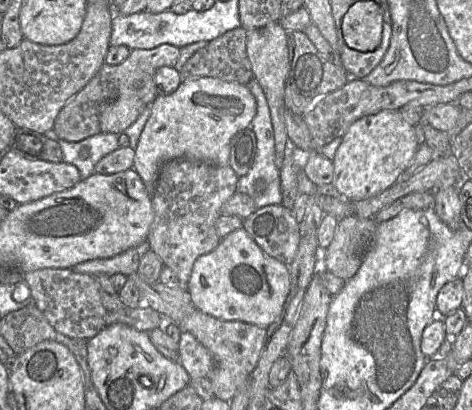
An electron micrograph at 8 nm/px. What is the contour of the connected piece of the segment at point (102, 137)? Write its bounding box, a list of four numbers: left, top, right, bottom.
[44,129,120,179]

